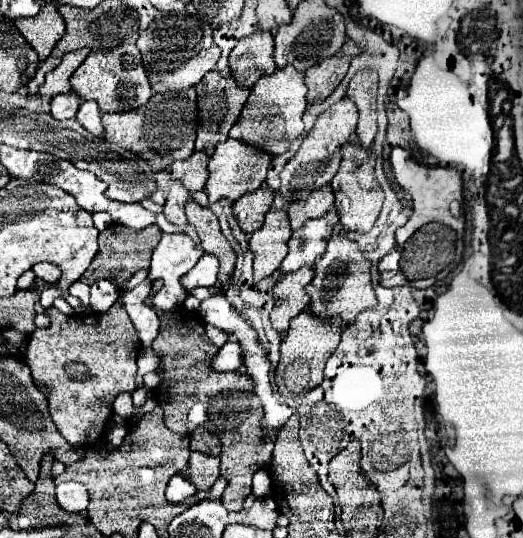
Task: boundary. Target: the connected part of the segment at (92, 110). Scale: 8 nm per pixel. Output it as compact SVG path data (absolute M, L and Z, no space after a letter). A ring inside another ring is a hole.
M92 100L82 102L78 112L76 112L76 120L94 136L102 136L102 132L104 132L100 116L102 116L102 112L98 110L98 104L92 102Z

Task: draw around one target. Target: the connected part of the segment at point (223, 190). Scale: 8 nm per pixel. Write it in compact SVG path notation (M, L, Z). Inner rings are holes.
M228 138L226 142L220 142L208 162L208 180L204 186L204 192L208 194L208 202L218 202L222 198L238 200L244 194L254 192L266 180L266 170L270 166L270 162L272 162L272 158L268 154L264 154L256 148L250 148L250 146L242 144L240 140Z

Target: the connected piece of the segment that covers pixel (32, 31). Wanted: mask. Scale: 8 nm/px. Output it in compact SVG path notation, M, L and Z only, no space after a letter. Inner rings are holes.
M44 4L32 18L18 18L16 28L44 62L54 44L64 36L64 20L54 4Z

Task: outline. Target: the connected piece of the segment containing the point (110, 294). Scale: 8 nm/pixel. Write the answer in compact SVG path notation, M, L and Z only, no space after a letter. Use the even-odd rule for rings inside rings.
M94 282L90 286L90 310L106 312L118 298L118 288L110 282Z

